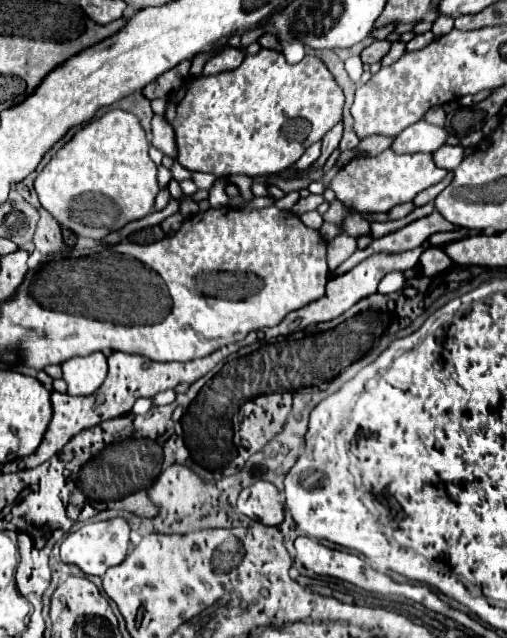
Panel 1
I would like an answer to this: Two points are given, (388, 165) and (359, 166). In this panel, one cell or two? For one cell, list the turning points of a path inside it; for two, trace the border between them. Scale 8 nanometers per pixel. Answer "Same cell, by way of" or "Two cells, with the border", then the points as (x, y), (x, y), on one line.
Same cell, by way of (373, 164)

